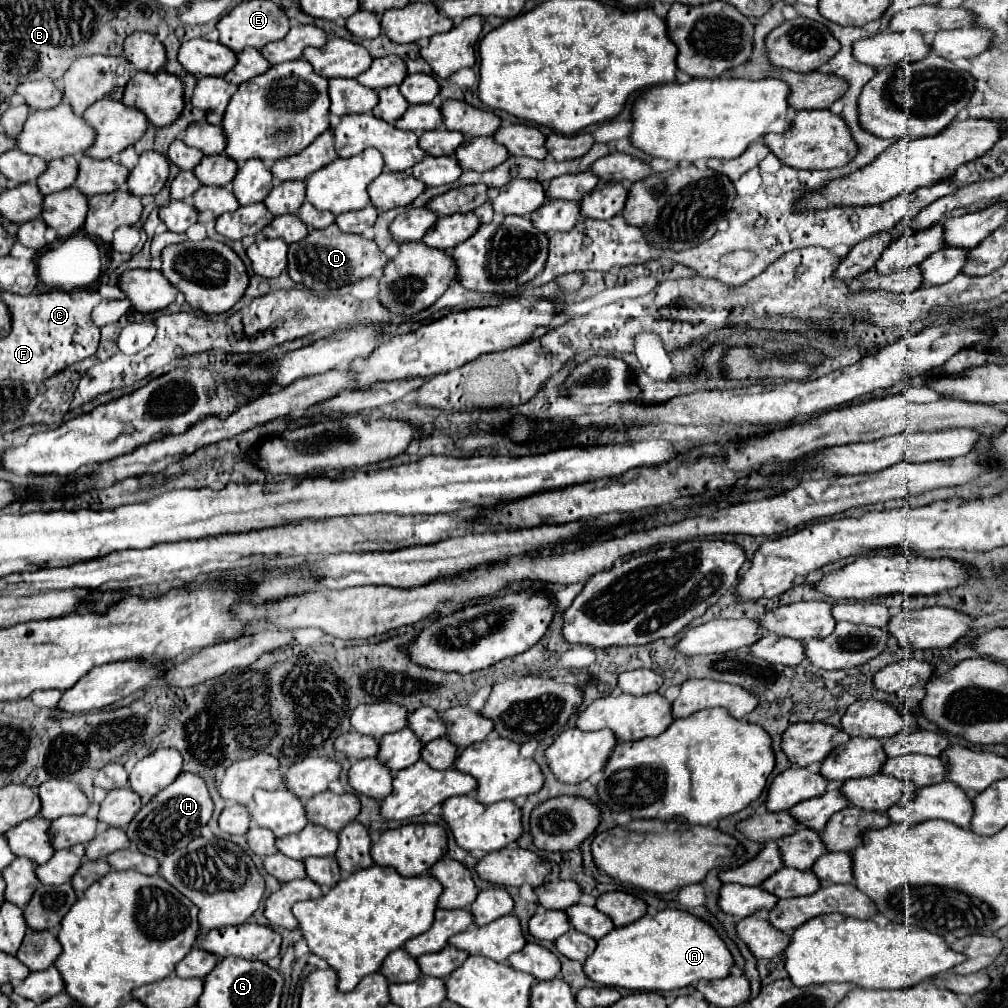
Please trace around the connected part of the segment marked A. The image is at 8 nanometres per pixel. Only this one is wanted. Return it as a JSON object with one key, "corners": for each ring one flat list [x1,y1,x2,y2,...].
{"corners":[[665,908,655,916,643,916,633,924,615,928,597,940,595,952,585,960,585,974,601,984,627,990,677,990,699,980,715,980,731,974,733,956,717,930,691,912]]}

